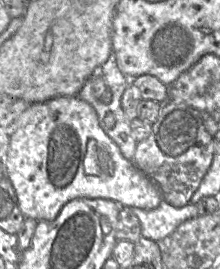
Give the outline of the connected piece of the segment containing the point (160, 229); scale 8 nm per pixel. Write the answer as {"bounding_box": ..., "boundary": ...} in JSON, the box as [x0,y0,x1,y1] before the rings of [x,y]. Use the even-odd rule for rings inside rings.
{"bounding_box":[129,200,199,242],"boundary":[[[164,200],[152,210],[137,207],[129,209],[140,221],[141,236],[155,242],[167,239],[180,224],[199,215],[196,205],[176,208]]]}

